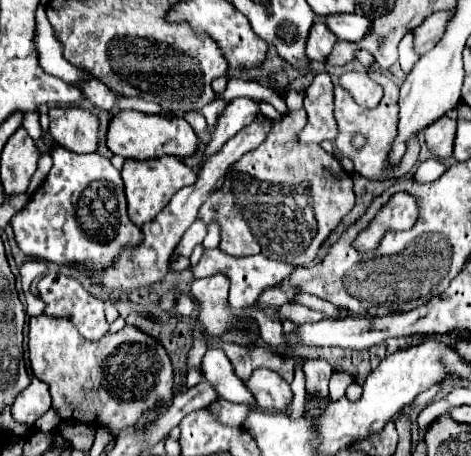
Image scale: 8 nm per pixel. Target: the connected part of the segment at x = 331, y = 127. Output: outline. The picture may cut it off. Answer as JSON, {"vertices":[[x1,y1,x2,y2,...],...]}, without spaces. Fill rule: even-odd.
{"vertices":[[319,73,305,89,305,129,297,135,301,143,323,143,337,139,337,123,333,117,333,83,327,73]]}

